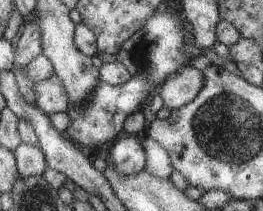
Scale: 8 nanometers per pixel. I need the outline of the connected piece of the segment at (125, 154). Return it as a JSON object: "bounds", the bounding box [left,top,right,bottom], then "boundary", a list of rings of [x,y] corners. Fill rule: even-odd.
{"bounds":[110,134,146,175],"boundary":[[[138,134],[127,135],[114,142],[110,149],[112,165],[122,175],[136,175],[146,167],[146,151],[142,147],[143,138]]]}

